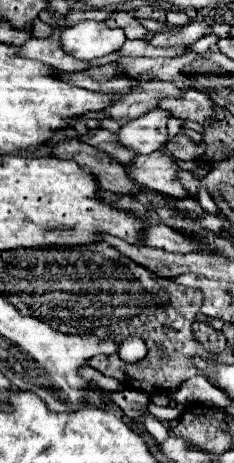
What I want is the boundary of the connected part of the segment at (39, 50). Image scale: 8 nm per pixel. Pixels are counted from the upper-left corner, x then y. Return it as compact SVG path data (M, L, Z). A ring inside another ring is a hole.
M53 32L49 38L31 38L29 42L25 42L21 46L19 54L33 58L33 60L39 60L39 62L45 62L61 72L81 72L83 68L91 66L91 62L77 60L61 48L59 32Z

